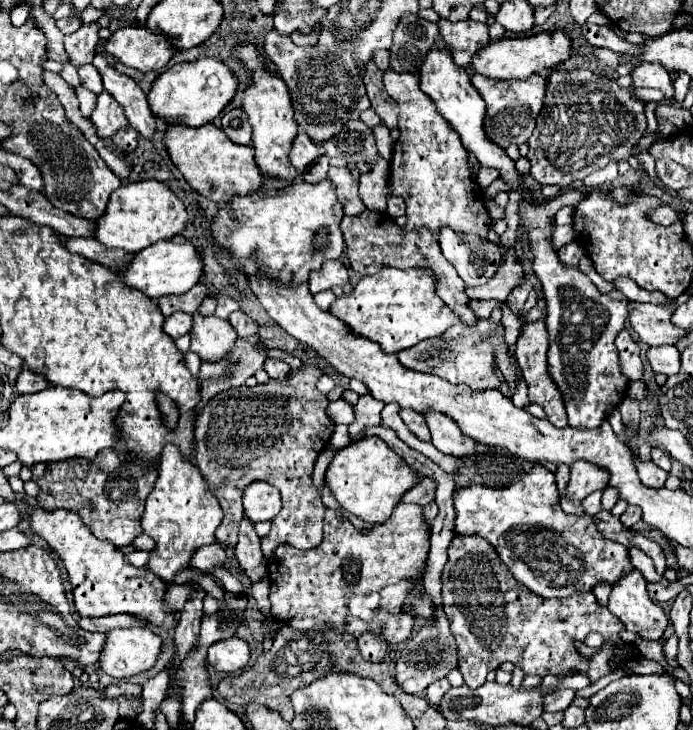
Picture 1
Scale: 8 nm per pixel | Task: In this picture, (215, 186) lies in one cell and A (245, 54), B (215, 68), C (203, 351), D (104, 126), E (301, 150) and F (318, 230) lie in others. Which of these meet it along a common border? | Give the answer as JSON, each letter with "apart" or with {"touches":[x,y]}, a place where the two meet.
{"A":{"touches":[256,161]},"B":{"touches":[190,126]},"C":"apart","D":"apart","E":"apart","F":{"touches":[235,196]}}

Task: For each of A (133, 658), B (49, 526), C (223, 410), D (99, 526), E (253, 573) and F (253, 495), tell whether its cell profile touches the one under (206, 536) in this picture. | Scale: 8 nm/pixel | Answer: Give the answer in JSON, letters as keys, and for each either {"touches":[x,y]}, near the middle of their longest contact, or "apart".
{"A":"apart","B":{"touches":[157,575]},"C":{"touches":[212,494]},"D":{"touches":[146,499]},"E":"apart","F":"apart"}

